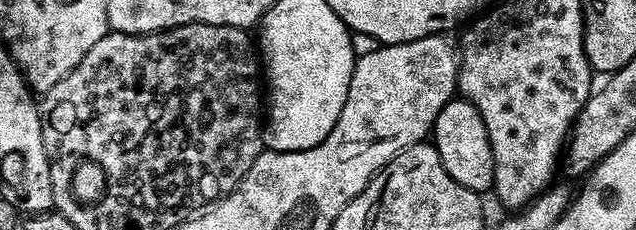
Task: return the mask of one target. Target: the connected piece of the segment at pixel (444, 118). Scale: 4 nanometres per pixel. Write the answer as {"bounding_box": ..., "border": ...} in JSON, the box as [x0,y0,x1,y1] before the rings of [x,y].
{"bounding_box":[431,99,493,195],"border":[[[454,99],[442,107],[433,124],[431,143],[439,151],[439,159],[455,179],[463,187],[467,187],[472,193],[481,195],[493,187],[493,156],[491,155],[491,143],[487,135],[487,127],[479,115],[479,111],[472,101]]]}

